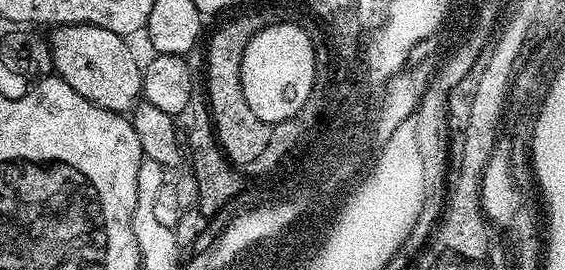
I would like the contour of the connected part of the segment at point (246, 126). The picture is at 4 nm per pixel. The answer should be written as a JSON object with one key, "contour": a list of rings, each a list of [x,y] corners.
{"contour":[[[254,17],[238,20],[237,23],[229,24],[228,27],[214,27],[213,37],[205,48],[206,93],[204,92],[204,95],[207,97],[209,117],[213,119],[213,133],[217,135],[217,143],[220,144],[229,163],[234,166],[255,165],[258,152],[261,152],[269,141],[271,125],[255,118],[255,110],[247,106],[241,81],[243,50],[260,27],[260,21]]]}

